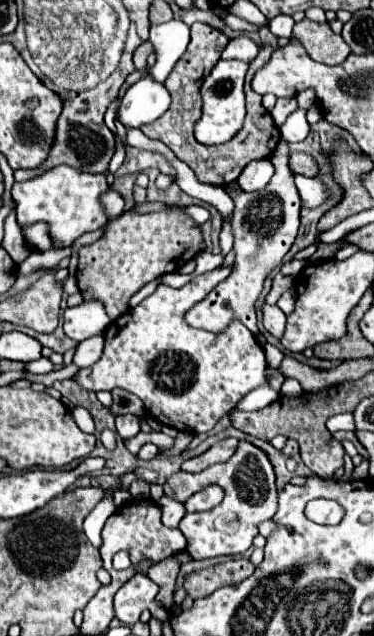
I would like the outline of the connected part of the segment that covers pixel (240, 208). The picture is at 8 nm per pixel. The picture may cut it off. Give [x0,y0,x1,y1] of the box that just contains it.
[185,140,301,336]

